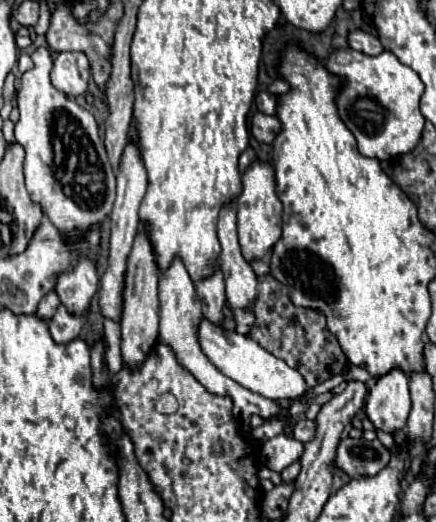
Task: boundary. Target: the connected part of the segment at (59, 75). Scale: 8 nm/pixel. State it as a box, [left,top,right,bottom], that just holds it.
[52,52,86,96]

